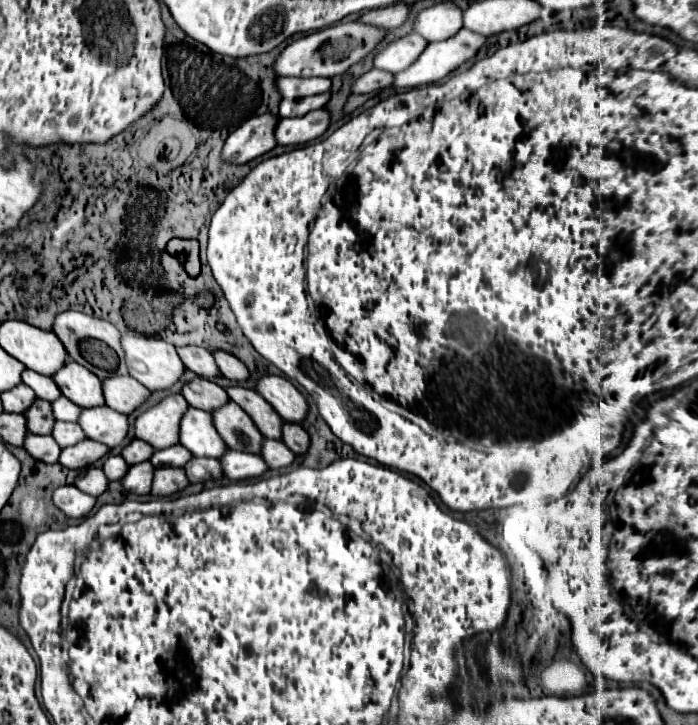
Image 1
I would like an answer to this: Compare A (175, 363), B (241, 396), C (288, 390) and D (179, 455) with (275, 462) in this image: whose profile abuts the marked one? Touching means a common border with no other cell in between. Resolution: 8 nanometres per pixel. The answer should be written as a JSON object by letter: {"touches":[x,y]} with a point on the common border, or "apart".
{"A":"apart","B":{"touches":[272,438]},"C":"apart","D":"apart"}

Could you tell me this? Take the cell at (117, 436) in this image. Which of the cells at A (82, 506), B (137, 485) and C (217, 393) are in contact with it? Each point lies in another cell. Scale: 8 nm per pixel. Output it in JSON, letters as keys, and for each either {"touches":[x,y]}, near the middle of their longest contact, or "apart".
{"A":"apart","B":"apart","C":"apart"}

